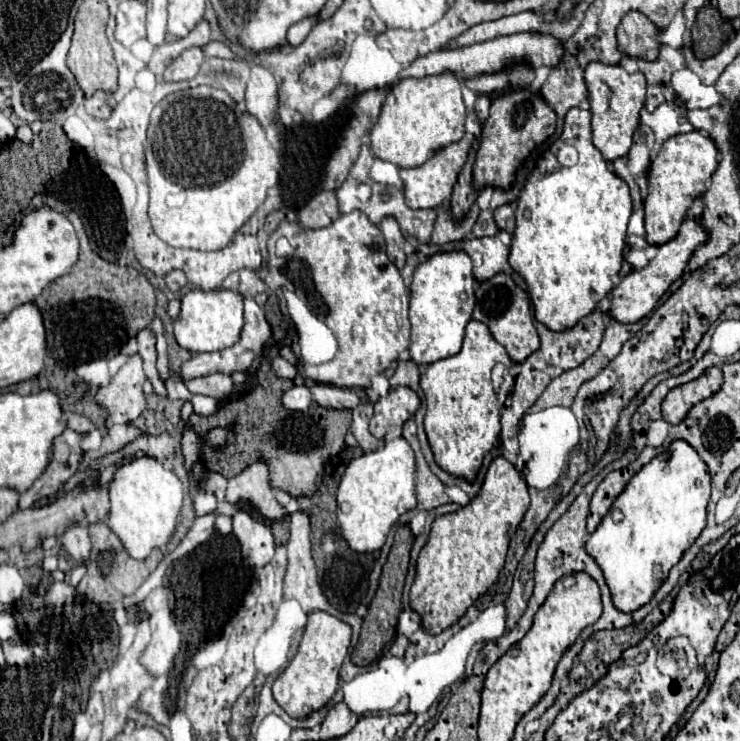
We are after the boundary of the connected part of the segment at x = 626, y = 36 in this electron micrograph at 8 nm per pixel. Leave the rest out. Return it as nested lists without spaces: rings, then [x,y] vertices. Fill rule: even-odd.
[[[628,12],[616,30],[618,50],[632,58],[656,60],[660,50],[658,32],[642,12]]]

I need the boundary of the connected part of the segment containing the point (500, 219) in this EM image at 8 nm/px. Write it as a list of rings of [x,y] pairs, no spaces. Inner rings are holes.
[[[504,204],[500,208],[494,210],[494,222],[500,230],[506,230],[506,232],[512,232],[514,230],[514,210],[512,206]]]

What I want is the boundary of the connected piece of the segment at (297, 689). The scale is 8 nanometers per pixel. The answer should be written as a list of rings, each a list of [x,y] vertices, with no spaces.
[[[310,612],[304,636],[300,640],[296,656],[290,660],[286,670],[274,680],[272,692],[276,702],[294,718],[304,718],[314,710],[328,704],[338,688],[338,672],[350,646],[350,624],[338,620],[328,612]]]

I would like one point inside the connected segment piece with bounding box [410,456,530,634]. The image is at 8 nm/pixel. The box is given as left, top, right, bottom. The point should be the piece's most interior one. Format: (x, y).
(465, 552)

